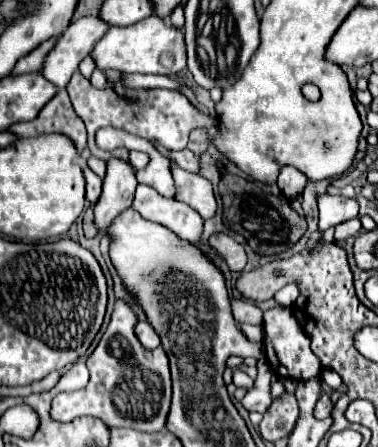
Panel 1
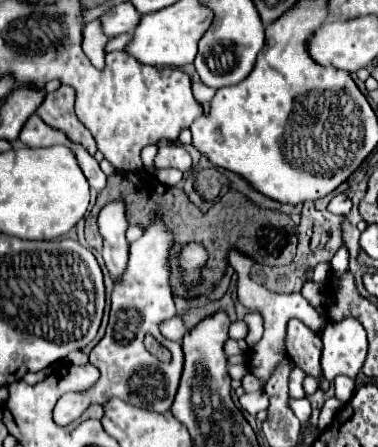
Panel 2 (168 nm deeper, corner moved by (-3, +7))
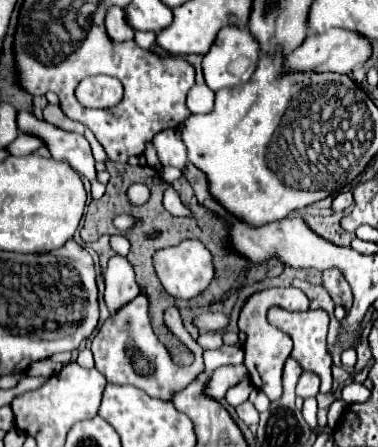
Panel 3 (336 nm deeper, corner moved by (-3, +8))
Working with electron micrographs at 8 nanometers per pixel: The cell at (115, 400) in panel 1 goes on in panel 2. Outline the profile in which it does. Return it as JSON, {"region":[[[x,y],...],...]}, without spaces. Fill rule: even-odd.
{"region":[[[152,221],[144,235],[130,245],[128,269],[124,269],[124,277],[114,283],[112,291],[112,309],[110,321],[106,327],[106,335],[100,343],[90,351],[90,363],[100,369],[100,381],[86,391],[64,393],[54,407],[56,425],[68,425],[76,421],[84,409],[92,403],[104,405],[112,397],[120,397],[130,405],[140,405],[142,409],[152,409],[156,413],[164,413],[170,409],[180,373],[182,373],[182,347],[180,343],[168,341],[160,335],[158,325],[164,319],[176,315],[176,307],[170,291],[170,251],[172,251],[172,233],[160,225],[160,221]],[[152,335],[160,345],[164,345],[172,353],[170,363],[158,361],[144,347],[144,337]]]}

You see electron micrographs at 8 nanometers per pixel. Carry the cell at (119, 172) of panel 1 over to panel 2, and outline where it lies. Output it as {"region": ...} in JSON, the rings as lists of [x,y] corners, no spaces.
{"region":[[[110,201],[108,205],[104,205],[104,209],[98,215],[98,229],[104,239],[102,257],[112,279],[116,281],[128,261],[128,221],[124,217],[124,201]]]}

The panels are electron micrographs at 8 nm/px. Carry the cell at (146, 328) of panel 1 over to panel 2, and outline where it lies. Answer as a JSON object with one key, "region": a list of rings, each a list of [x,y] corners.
{"region":[[[172,317],[172,319],[168,319],[168,321],[164,321],[164,323],[160,325],[160,333],[162,333],[166,339],[172,339],[172,341],[182,341],[182,337],[184,337],[186,331],[188,331],[188,329],[184,327],[184,323],[182,323],[180,317]]]}

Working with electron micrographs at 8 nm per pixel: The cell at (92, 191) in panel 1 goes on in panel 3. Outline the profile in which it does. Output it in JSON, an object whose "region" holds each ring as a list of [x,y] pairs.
{"region":[[[18,112],[18,128],[22,132],[42,138],[54,160],[66,160],[78,174],[86,176],[92,182],[92,192],[90,192],[92,198],[98,200],[100,196],[104,196],[106,186],[96,182],[94,156],[84,136],[74,132],[64,132],[52,124],[46,124],[30,112]]]}

